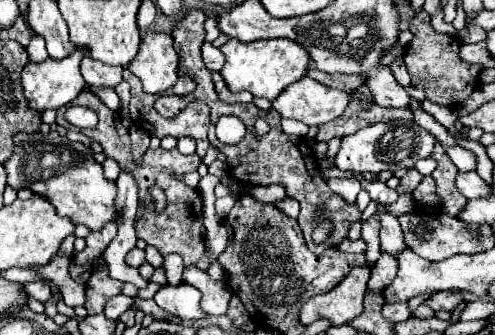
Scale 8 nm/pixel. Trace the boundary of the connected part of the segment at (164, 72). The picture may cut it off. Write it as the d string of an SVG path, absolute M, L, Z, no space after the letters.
M147 31L141 35L141 47L137 57L127 65L129 71L133 71L141 83L143 83L143 91L147 93L163 93L167 89L171 89L177 81L177 67L179 67L179 57L173 49L173 39L167 33L155 33L155 31Z

